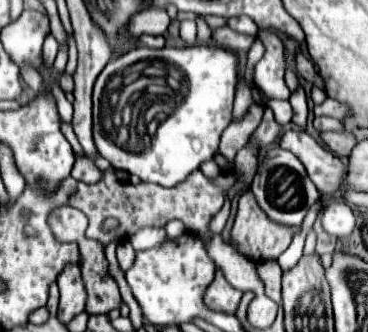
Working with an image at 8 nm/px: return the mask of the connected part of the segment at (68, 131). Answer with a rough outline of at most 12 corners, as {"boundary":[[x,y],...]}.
{"boundary":[[60,121],[64,137],[78,155],[84,155],[70,123]]}

